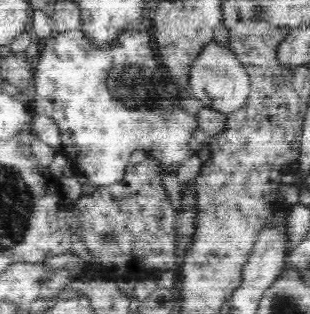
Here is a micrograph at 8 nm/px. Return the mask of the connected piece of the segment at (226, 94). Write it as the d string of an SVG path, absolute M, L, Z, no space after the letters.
M212 39L205 44L191 66L189 90L202 102L203 106L228 115L246 104L252 88L249 74L242 62L238 60L236 53L228 46L222 46Z

